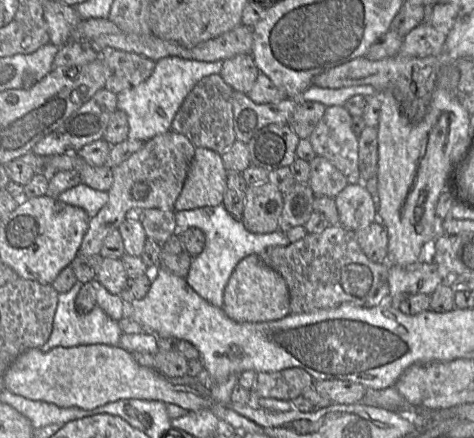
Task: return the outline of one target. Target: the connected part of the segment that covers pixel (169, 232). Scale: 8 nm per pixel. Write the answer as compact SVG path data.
M132 208L126 219L139 221L149 239L162 244L178 232L175 210Z

